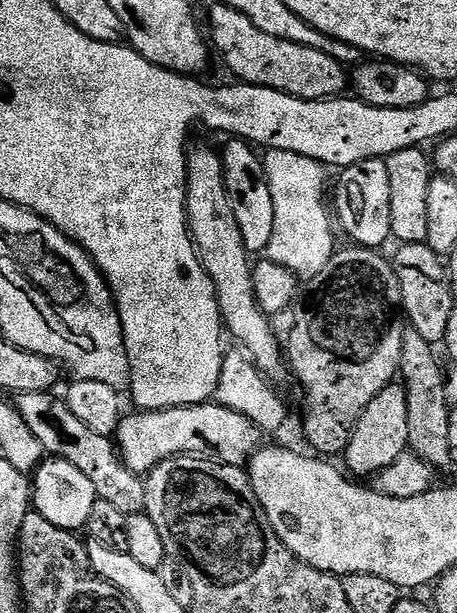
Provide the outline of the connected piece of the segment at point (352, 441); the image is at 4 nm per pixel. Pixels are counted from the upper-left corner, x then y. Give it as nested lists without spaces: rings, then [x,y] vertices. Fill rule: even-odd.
[[[393,382],[385,390],[381,390],[381,394],[377,394],[377,398],[373,398],[373,402],[369,402],[369,406],[365,406],[365,414],[361,414],[361,418],[353,430],[353,438],[349,438],[349,446],[345,453],[348,468],[346,471],[355,478],[363,478],[359,476],[378,477],[379,472],[385,470],[385,466],[393,466],[393,462],[397,462],[397,458],[401,458],[401,454],[408,451],[408,438],[409,406],[407,405],[407,395],[402,383]]]

